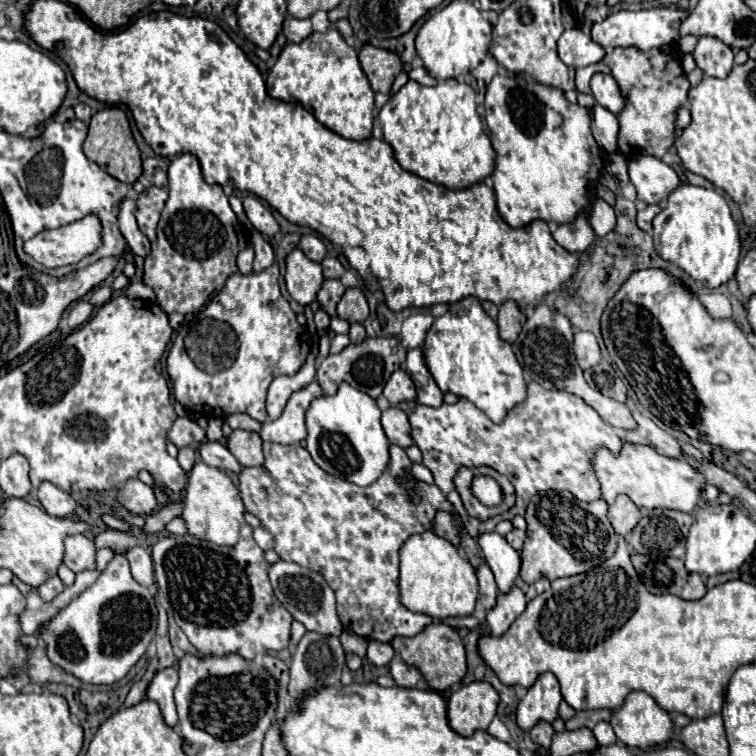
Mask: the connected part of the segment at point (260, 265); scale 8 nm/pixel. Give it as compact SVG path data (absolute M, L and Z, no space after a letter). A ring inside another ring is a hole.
M256 235L252 245L254 245L254 271L262 271L262 269L270 267L274 263L272 245L262 235Z

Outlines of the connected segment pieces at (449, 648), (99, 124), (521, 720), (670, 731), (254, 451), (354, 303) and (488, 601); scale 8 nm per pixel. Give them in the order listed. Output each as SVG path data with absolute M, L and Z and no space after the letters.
M434 621L434 623L426 625L414 637L394 637L390 641L390 645L406 663L416 665L420 669L426 683L434 691L444 691L444 689L460 683L460 679L466 675L466 653L464 653L462 639L456 629L452 629L450 625L446 625L442 621L438 621L438 623Z
M118 107L102 109L90 119L90 129L88 129L88 137L86 137L86 143L84 143L84 153L100 169L108 171L112 177L116 177L122 183L132 185L142 175L140 149L138 149L138 145L136 145L136 141L132 137L126 113L122 109L118 109Z
M542 673L538 681L528 689L516 711L516 721L524 731L530 731L536 723L554 723L558 717L558 705L562 701L558 679L552 673Z
M642 691L630 693L624 705L612 713L610 723L616 737L628 747L648 749L666 745L674 739L674 723L670 713Z
M236 429L228 437L228 451L236 457L242 467L258 467L262 457L262 439L258 433Z
M348 287L338 301L338 317L348 323L362 323L368 317L368 303L358 287Z
M480 563L480 567L476 569L476 575L478 575L478 583L480 583L480 601L488 609L488 607L492 607L492 603L496 603L496 595L498 595L494 575L486 563Z

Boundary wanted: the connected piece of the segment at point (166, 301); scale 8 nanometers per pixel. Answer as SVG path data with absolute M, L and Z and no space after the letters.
M180 153L170 161L168 167L168 201L162 209L156 241L152 243L152 251L144 261L144 285L152 287L156 293L156 303L166 311L192 313L204 307L204 303L212 297L214 291L224 287L226 279L238 271L236 255L248 245L248 237L234 211L230 209L228 197L224 195L220 185L208 185L202 179L200 163L190 153Z

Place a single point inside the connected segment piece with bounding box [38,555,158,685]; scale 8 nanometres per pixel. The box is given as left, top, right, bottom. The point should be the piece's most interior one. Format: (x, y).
(73, 637)

